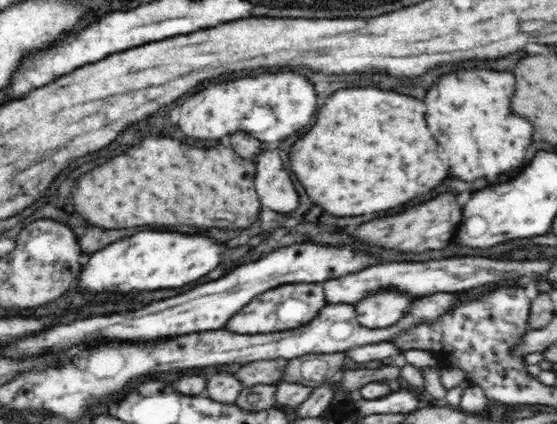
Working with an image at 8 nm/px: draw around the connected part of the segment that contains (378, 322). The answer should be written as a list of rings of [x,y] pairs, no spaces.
[[[383,289],[381,293],[361,299],[357,305],[357,321],[369,329],[381,329],[397,323],[408,314],[411,297],[395,289]]]

